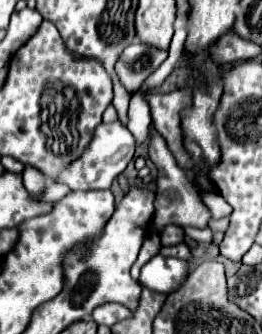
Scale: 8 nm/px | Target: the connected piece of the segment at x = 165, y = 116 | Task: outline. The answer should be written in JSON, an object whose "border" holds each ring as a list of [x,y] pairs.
{"border":[[[143,89],[133,91],[133,95],[137,95],[137,93],[141,93],[143,99],[147,101],[147,105],[151,109],[153,125],[165,137],[165,141],[167,141],[169,149],[173,151],[179,167],[189,169],[191,159],[189,159],[189,155],[185,155],[185,149],[183,149],[181,117],[179,117],[179,113],[191,103],[189,89],[177,89],[177,91],[171,91],[167,95],[151,93],[151,91],[143,91]]]}

